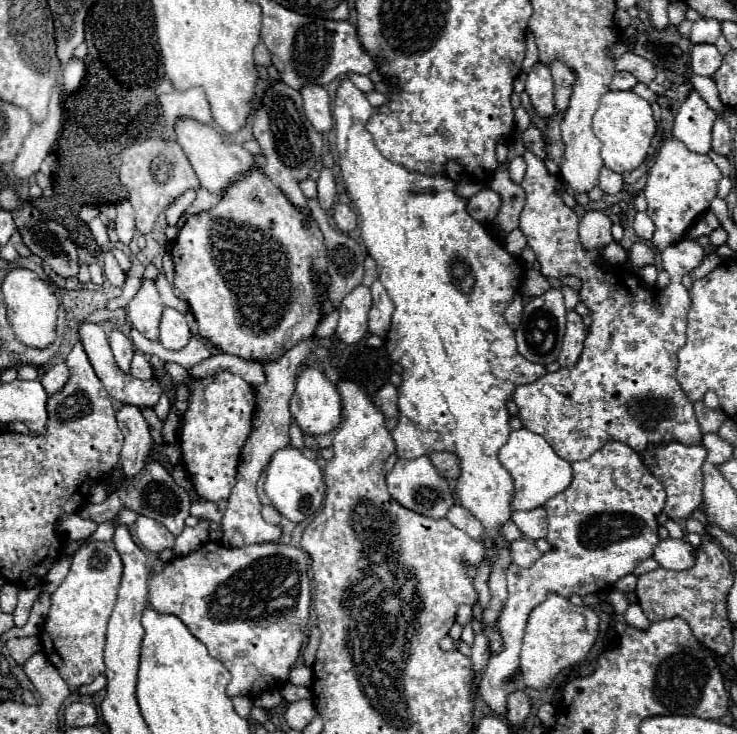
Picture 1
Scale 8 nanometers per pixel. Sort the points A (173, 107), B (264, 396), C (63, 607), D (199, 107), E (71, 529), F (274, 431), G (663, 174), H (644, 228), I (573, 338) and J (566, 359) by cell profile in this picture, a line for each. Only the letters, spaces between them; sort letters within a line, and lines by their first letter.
A D
B F
C
E
G
H
I J

